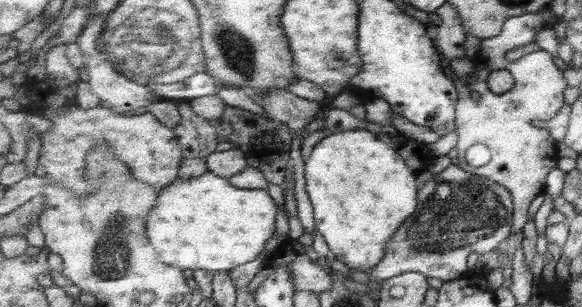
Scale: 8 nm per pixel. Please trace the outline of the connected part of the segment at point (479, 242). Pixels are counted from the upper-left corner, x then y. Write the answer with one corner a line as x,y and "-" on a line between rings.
450,165
441,173
433,176
419,190
417,214
407,219
405,225
397,231
396,236
388,242
388,250
384,260
368,274
373,281
389,280
407,274
419,272
429,278
439,278
444,282
457,280
467,270
471,253
479,253
485,258
505,245
513,229
514,196
505,188
491,180
471,174
458,165

